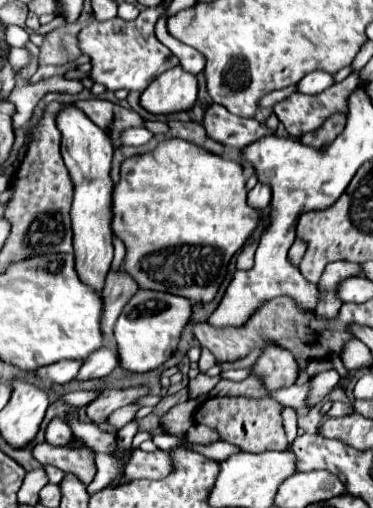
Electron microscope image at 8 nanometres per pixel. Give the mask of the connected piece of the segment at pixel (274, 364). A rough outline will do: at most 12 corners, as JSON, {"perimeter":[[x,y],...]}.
{"perimeter":[[265,347],[253,375],[265,379],[267,389],[297,383],[299,365],[289,351]]}

